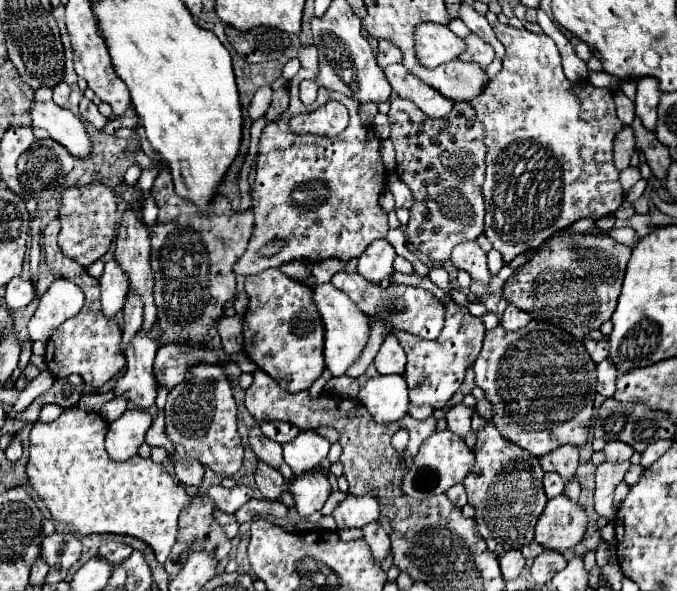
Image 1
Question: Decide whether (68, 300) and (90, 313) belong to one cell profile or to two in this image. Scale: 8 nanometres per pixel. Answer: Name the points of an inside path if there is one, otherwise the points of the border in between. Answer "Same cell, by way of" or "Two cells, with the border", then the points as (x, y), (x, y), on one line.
Two cells, with the border (46, 343), (68, 319), (76, 316), (84, 306), (84, 292), (78, 287), (78, 284), (64, 279), (64, 277), (58, 277)

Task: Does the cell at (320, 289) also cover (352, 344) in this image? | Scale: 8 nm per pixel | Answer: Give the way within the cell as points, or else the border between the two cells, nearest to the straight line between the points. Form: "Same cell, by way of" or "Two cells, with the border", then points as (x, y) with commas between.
Same cell, by way of (345, 314)

